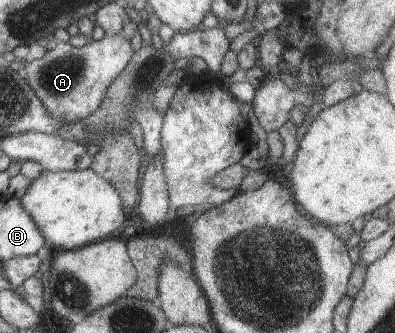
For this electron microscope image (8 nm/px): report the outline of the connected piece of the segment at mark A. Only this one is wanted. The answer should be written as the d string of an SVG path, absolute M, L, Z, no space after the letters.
M107 34L99 41L90 40L84 47L59 40L42 58L24 62L22 75L53 117L74 123L92 115L102 105L106 88L125 70L133 55L131 42Z

